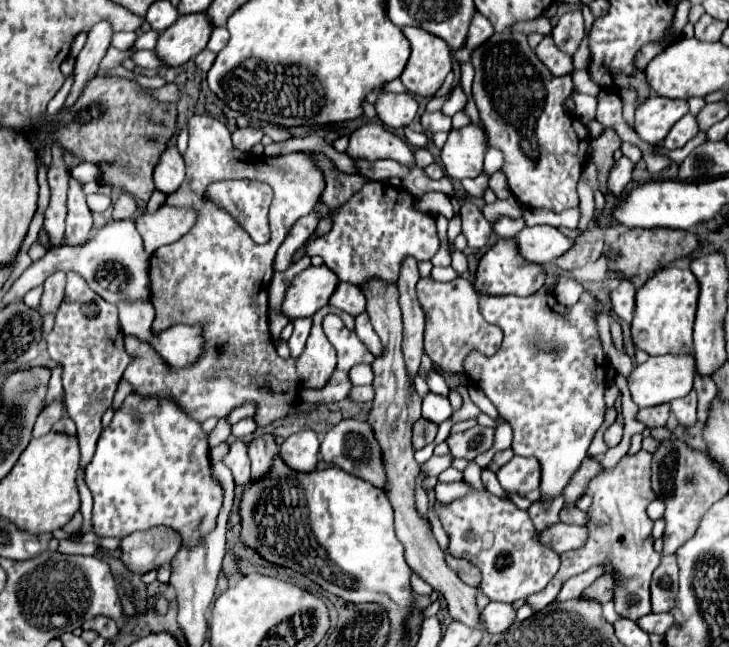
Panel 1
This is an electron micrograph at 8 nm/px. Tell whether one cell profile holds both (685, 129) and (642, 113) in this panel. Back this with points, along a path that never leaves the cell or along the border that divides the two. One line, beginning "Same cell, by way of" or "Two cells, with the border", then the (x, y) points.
Two cells, with the border (663, 143), (666, 136), (671, 132), (672, 126), (689, 113)

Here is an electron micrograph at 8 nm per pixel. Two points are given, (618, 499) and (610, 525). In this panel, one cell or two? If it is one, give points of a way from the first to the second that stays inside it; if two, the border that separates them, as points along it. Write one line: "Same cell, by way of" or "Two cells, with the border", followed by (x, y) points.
Same cell, by way of (611, 500), (612, 523)

